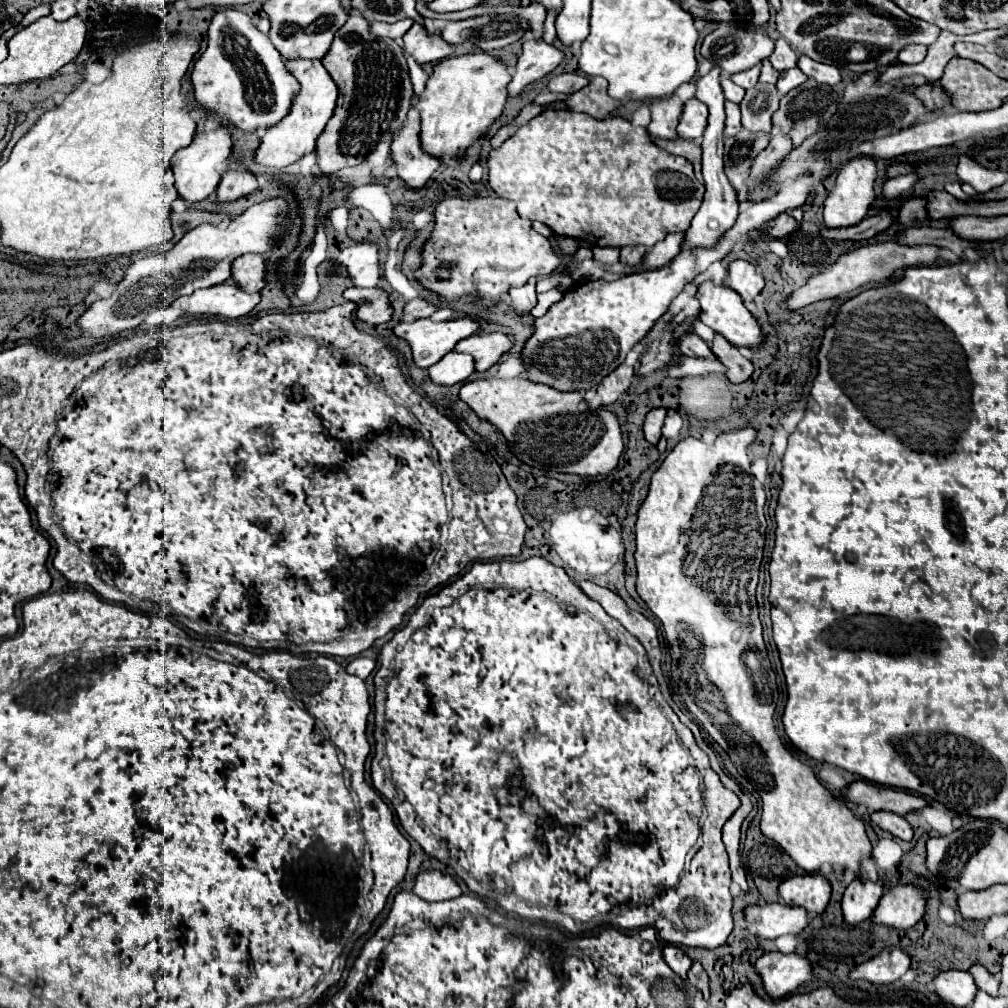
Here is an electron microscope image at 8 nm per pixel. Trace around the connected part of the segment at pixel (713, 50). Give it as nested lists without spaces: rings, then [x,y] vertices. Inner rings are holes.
[[[718,24],[718,28],[704,38],[700,54],[712,62],[718,62],[718,66],[722,68],[724,74],[738,74],[738,72],[744,72],[744,70],[760,64],[764,58],[768,58],[772,54],[772,48],[774,48],[774,42],[766,34],[744,32],[744,30],[732,28],[728,24]]]

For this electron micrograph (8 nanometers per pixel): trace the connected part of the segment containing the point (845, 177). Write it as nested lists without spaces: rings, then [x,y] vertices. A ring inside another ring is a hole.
[[[856,156],[852,160],[846,160],[838,170],[836,186],[830,190],[830,194],[824,202],[824,224],[828,228],[858,224],[866,216],[872,200],[876,198],[874,180],[876,180],[876,162],[872,156]]]

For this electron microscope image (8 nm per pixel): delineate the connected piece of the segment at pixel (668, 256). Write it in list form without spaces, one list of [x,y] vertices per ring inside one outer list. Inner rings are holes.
[[[684,234],[680,236],[666,236],[660,244],[652,246],[644,258],[642,258],[642,264],[644,268],[660,268],[664,264],[668,264],[678,252],[680,252],[680,240],[682,240]]]

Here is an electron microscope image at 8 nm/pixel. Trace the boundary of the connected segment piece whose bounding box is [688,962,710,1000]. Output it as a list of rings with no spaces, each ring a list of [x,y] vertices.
[[[698,962],[692,964],[692,968],[690,968],[690,972],[688,972],[688,982],[690,982],[696,990],[702,992],[704,1000],[708,1000],[708,996],[710,996],[710,990],[708,990],[708,976],[706,976],[706,972],[702,970],[702,966],[700,966]]]

